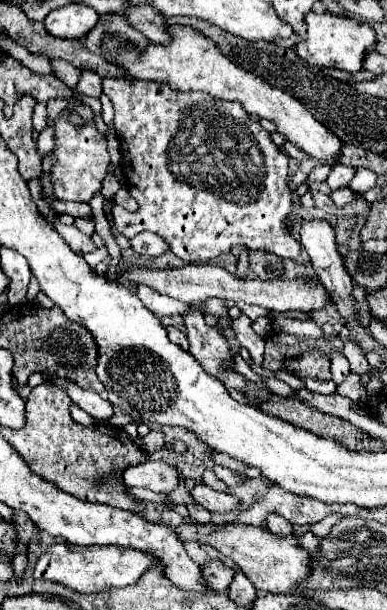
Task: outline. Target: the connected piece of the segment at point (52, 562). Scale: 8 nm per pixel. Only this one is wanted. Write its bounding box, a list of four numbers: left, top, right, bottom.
[34,543,156,593]

